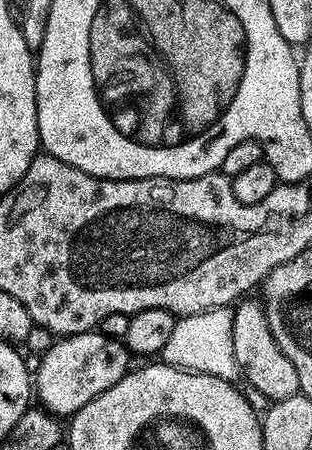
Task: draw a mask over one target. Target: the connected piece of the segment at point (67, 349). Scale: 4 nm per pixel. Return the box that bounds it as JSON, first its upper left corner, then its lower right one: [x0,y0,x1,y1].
[36,330,132,417]

